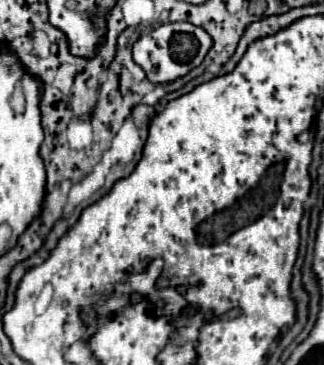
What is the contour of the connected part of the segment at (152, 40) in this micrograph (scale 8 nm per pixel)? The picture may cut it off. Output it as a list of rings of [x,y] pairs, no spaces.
[[[167,23],[151,31],[149,35],[143,35],[133,45],[133,61],[143,67],[147,79],[153,85],[165,85],[179,77],[185,77],[189,71],[199,67],[209,53],[213,45],[213,39],[209,33],[201,27],[195,27],[191,23]]]

